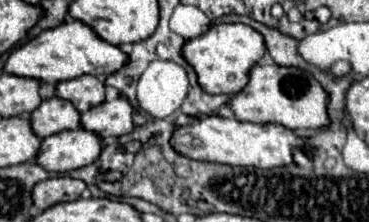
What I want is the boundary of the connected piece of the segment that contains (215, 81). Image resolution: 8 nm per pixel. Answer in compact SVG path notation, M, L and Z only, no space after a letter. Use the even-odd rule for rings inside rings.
M215 24L199 38L191 38L183 46L187 62L195 68L199 84L209 94L235 94L247 86L251 68L267 54L265 38L245 24Z

